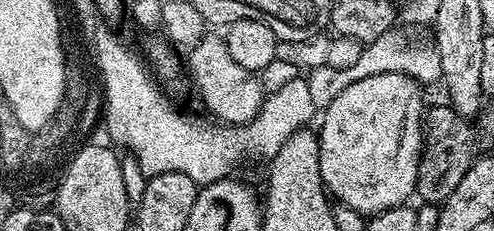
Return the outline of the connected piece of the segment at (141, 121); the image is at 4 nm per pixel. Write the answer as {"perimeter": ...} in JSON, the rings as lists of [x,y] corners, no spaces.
{"perimeter":[[[106,27],[99,28],[96,32],[93,52],[108,82],[108,94],[101,116],[110,132],[109,140],[130,145],[129,152],[150,177],[161,173],[179,173],[188,175],[188,179],[195,181],[199,187],[225,181],[233,174],[230,172],[237,167],[241,157],[263,157],[263,162],[268,163],[274,158],[276,151],[284,147],[289,136],[307,128],[314,115],[316,117],[306,77],[299,75],[284,87],[265,94],[258,114],[250,122],[243,125],[223,124],[218,127],[220,129],[213,129],[210,125],[201,125],[200,122],[185,117],[162,94],[147,62],[141,56],[138,58]]]}

